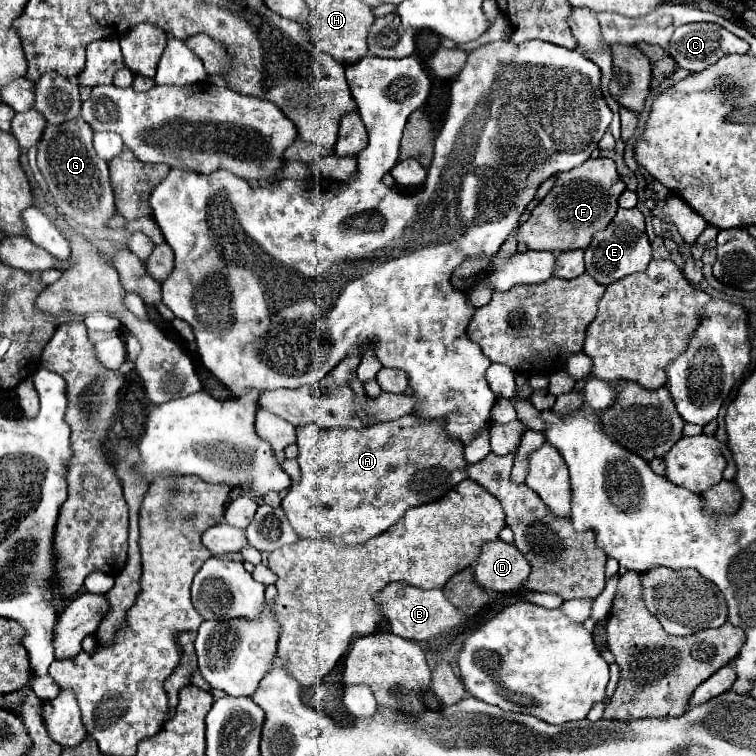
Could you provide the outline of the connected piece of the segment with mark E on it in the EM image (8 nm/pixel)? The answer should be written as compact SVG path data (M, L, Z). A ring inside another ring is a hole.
M636 207L618 209L608 227L598 231L598 235L594 235L590 247L586 249L584 261L586 261L586 273L590 273L602 285L610 285L626 275L646 271L650 261L650 241L646 237L644 215L640 213L640 209Z

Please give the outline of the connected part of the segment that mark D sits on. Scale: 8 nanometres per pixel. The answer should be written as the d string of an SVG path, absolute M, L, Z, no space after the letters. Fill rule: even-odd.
M500 539L482 547L474 563L476 581L492 591L518 591L520 583L530 575L530 563L522 553Z

